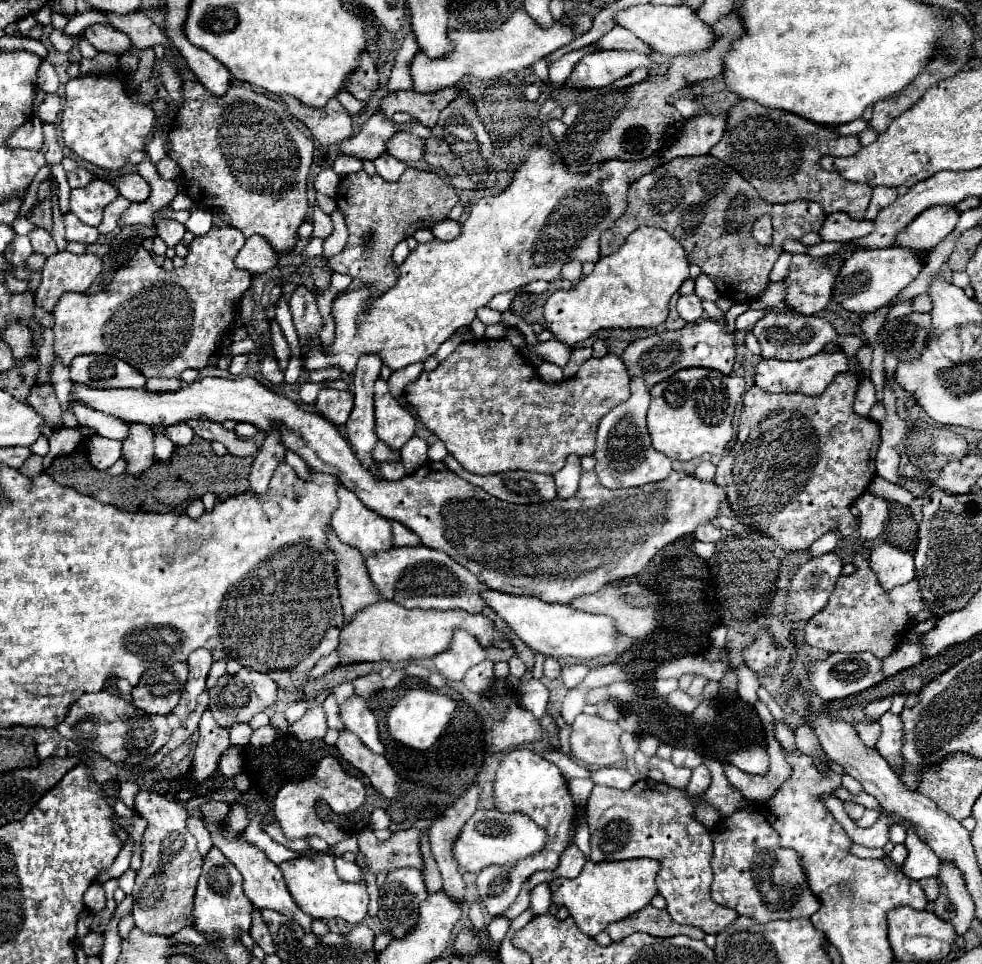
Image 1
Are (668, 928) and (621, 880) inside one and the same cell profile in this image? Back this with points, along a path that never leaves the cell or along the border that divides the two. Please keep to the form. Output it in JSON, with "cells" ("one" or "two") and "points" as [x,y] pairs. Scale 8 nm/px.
{"cells":"two","points":[[605,931],[606,926],[608,924],[624,920],[624,918],[627,918],[628,916],[635,914],[638,910],[643,910],[646,906],[651,905]]}

